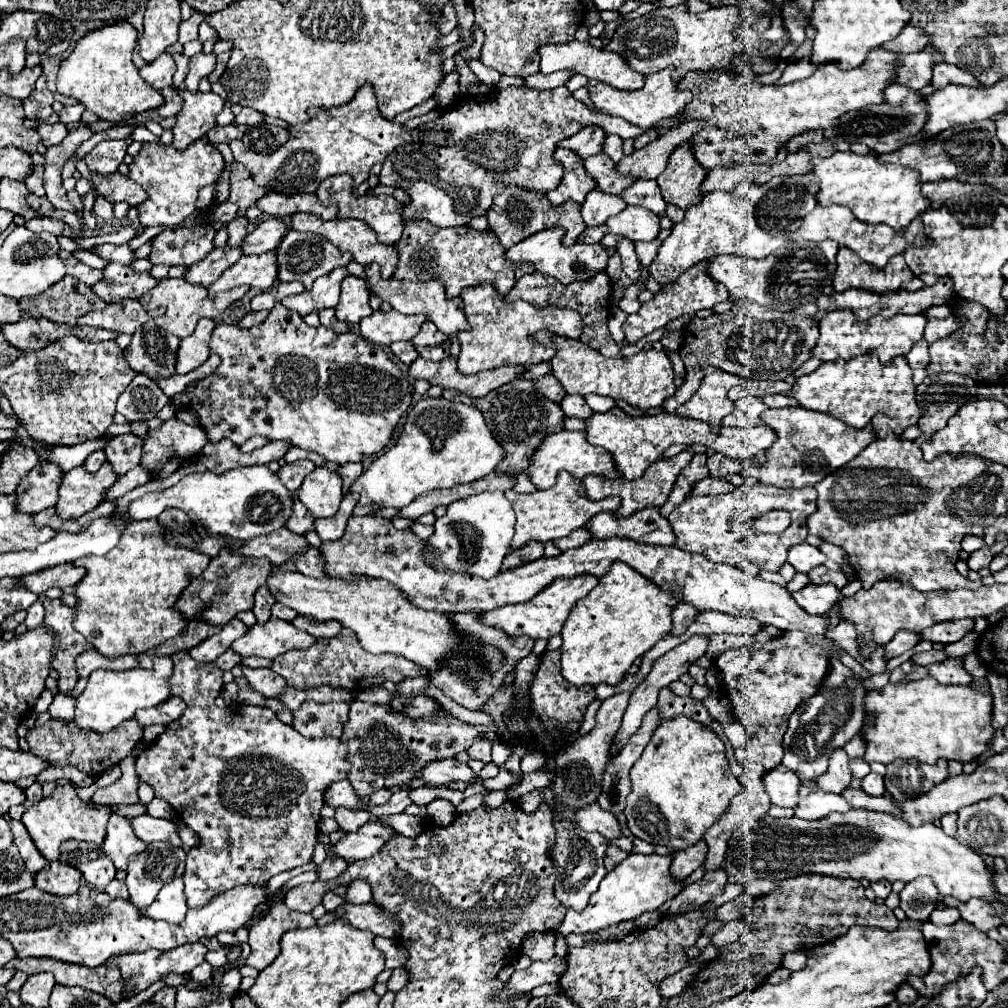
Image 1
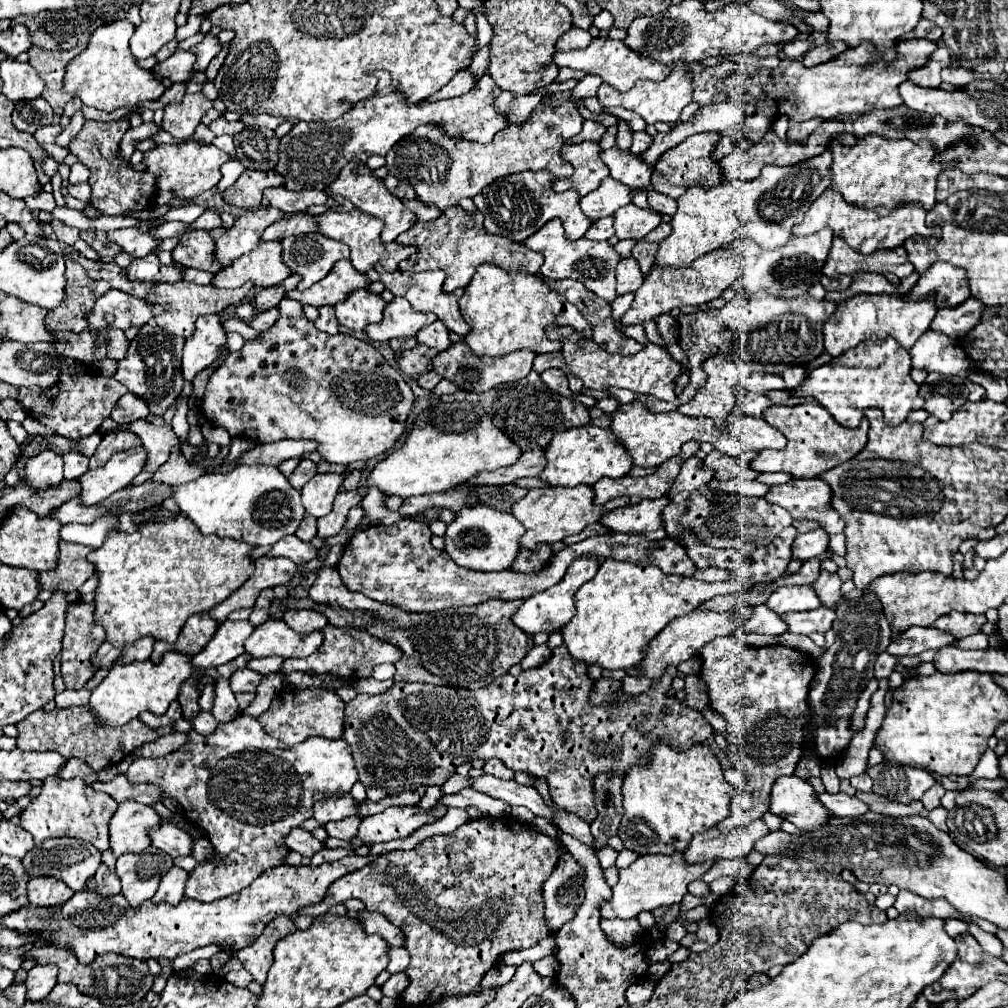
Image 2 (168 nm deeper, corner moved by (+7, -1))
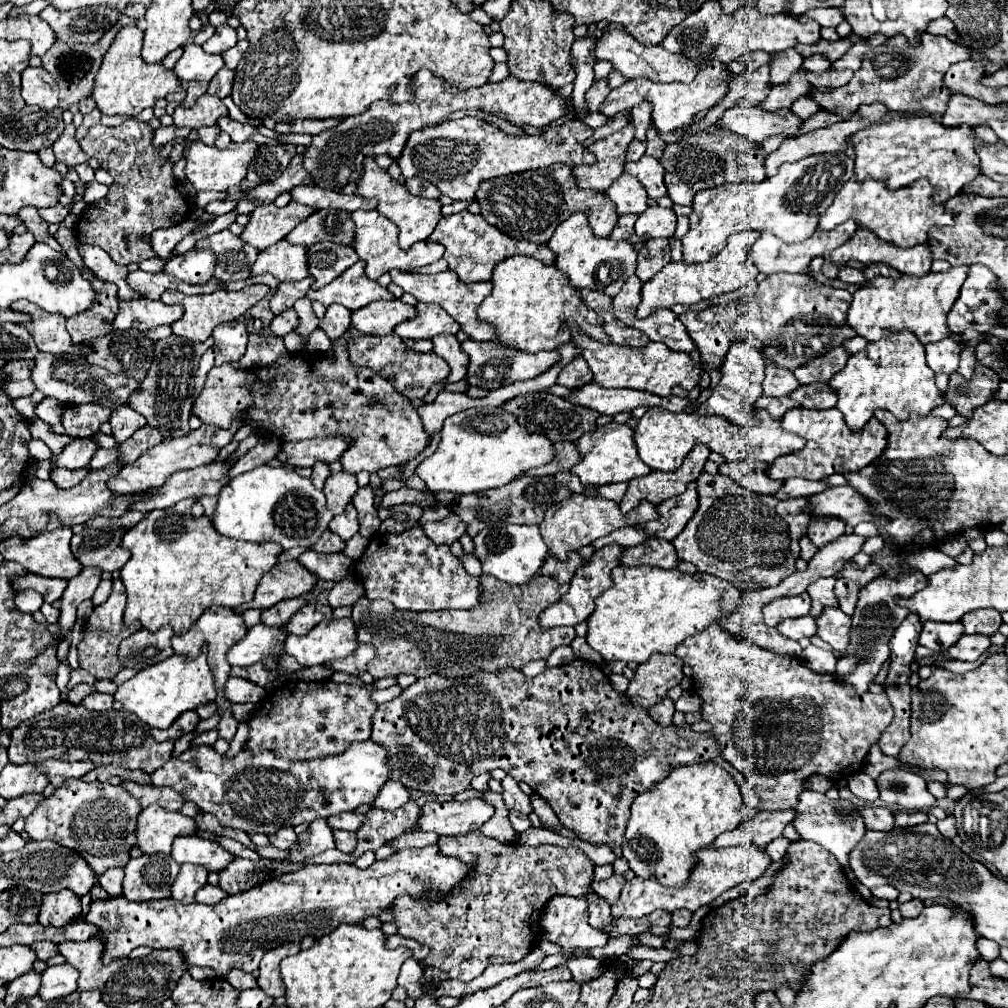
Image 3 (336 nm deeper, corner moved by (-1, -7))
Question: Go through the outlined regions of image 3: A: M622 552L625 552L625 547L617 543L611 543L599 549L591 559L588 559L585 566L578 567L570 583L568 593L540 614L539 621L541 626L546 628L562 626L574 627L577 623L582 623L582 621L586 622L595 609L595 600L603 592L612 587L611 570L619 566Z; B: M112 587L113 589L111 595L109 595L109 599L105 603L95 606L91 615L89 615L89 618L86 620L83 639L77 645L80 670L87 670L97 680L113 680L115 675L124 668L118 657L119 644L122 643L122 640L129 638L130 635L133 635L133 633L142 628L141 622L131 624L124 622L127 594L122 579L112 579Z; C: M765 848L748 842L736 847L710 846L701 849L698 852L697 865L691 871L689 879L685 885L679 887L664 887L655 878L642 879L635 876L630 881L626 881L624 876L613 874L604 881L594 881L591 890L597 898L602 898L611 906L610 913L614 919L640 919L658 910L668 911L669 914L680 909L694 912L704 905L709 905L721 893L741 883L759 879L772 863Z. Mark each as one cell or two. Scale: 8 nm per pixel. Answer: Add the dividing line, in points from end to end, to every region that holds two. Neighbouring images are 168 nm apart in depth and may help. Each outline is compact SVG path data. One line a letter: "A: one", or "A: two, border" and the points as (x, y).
A: one
B: one
C: two, border (626, 881), (621, 887), (617, 901), (611, 906)

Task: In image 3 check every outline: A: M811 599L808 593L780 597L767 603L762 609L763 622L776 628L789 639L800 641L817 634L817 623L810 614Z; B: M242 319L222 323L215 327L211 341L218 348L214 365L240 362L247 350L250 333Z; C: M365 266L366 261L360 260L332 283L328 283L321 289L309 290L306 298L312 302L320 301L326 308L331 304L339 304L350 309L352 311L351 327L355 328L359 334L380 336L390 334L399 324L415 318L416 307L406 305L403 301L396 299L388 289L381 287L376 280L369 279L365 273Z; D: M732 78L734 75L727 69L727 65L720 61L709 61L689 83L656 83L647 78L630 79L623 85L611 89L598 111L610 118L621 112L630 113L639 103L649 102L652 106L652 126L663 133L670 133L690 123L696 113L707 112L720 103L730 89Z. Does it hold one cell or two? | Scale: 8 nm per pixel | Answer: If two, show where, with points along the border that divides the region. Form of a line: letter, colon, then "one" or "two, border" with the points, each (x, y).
A: two, border (809, 614), (786, 618), (775, 627)
B: one
C: two, border (395, 299), (372, 300), (352, 311)
D: one

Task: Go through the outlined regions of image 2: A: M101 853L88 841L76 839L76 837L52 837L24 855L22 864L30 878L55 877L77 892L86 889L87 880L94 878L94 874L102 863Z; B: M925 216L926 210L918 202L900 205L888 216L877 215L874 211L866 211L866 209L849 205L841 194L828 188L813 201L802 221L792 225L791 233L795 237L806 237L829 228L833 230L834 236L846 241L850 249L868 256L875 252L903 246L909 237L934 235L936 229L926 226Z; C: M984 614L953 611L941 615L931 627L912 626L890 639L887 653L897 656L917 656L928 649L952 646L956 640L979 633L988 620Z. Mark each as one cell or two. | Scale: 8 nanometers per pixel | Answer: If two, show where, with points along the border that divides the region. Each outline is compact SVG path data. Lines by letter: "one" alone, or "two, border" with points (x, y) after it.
A: one
B: one
C: two, border (932, 627), (948, 632), (955, 640)

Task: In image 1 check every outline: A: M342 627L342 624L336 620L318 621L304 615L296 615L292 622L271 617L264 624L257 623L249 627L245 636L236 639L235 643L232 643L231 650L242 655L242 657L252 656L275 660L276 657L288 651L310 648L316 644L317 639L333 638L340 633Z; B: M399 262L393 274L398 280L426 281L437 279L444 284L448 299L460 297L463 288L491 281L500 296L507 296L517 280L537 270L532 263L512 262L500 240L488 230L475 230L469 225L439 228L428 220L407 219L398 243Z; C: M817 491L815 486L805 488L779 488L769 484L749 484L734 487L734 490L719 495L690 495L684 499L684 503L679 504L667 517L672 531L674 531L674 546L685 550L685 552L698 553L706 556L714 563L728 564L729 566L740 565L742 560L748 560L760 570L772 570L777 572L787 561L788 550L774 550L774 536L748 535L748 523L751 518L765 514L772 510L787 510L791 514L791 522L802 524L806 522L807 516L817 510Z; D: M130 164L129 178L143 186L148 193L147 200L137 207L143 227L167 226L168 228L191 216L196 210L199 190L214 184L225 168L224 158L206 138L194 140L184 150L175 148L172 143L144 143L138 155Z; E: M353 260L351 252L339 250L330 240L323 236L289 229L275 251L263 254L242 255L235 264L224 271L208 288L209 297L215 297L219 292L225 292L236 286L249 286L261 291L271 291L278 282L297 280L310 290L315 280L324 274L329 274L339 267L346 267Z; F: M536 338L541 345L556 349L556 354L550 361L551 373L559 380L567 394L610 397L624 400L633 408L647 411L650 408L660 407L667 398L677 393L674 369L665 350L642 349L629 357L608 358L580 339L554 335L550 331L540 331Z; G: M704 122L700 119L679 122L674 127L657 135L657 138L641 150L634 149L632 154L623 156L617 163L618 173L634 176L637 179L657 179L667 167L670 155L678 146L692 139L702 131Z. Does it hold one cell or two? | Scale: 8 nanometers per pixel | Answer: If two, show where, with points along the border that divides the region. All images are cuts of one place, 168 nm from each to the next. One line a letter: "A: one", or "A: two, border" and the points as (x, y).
A: two, border (291, 623), (304, 631), (316, 639)
B: one
C: one
D: one
E: two, border (275, 250), (278, 264), (278, 281)
F: one
G: one

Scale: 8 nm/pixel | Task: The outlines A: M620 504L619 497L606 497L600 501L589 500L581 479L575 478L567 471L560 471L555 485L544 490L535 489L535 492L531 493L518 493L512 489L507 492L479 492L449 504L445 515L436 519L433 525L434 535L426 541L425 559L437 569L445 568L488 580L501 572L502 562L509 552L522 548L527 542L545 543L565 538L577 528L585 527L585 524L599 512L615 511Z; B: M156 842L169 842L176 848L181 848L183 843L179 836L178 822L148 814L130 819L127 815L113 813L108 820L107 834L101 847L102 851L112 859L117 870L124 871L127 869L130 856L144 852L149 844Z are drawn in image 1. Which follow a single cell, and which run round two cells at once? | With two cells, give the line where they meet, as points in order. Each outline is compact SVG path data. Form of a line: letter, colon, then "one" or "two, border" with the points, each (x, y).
A: two, border (505, 492), (504, 495), (516, 516), (514, 533), (510, 540), (511, 550)
B: two, border (131, 819), (129, 821), (133, 831), (148, 844)

